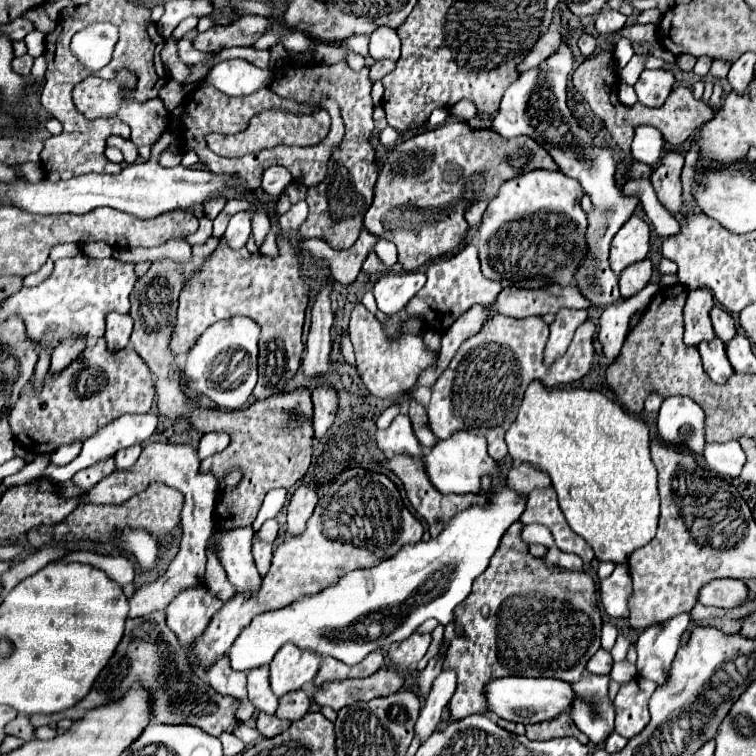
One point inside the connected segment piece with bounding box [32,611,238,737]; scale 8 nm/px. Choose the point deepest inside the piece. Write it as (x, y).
(150, 654)

